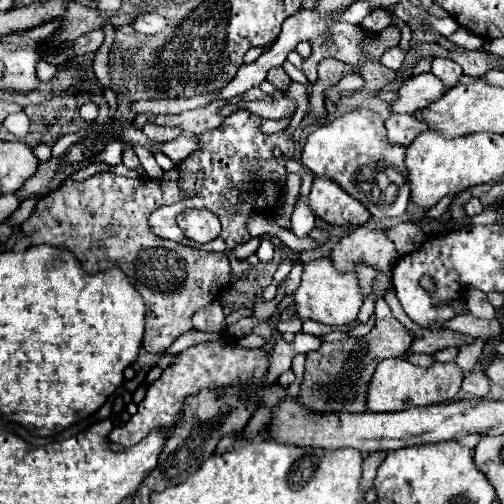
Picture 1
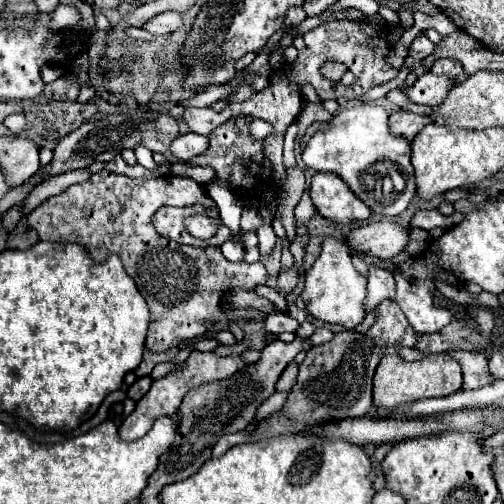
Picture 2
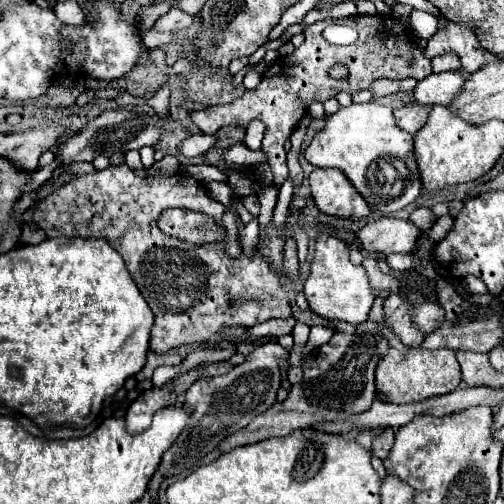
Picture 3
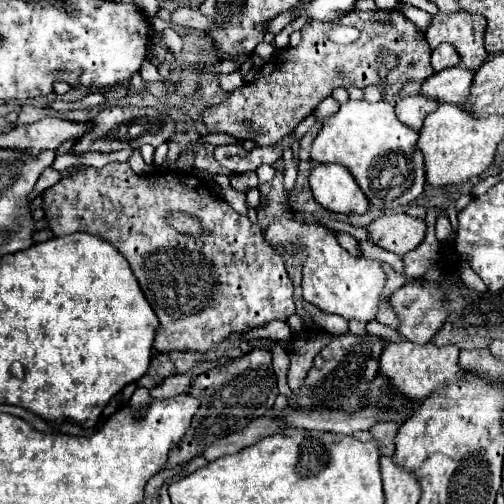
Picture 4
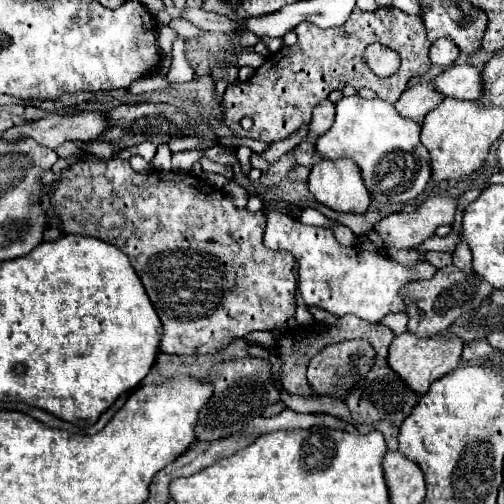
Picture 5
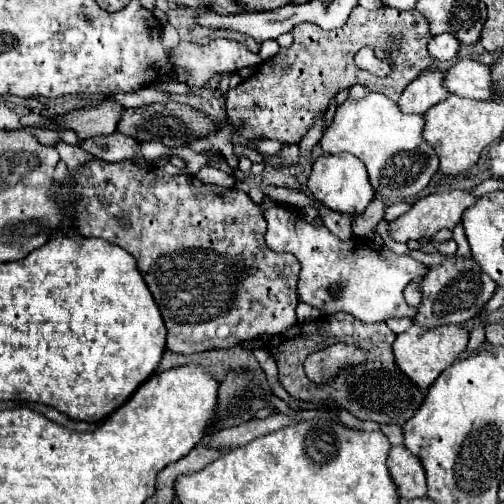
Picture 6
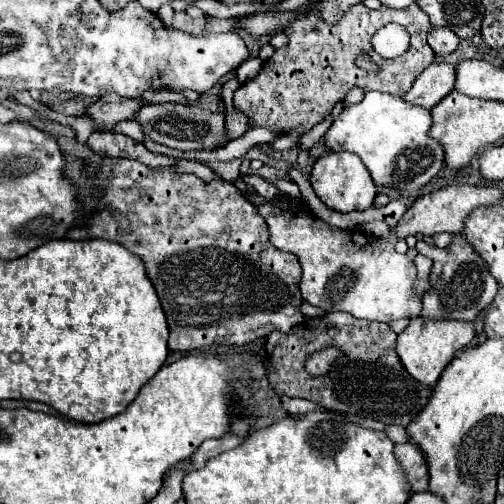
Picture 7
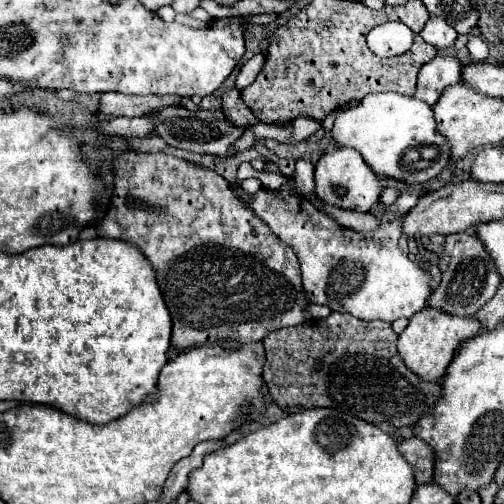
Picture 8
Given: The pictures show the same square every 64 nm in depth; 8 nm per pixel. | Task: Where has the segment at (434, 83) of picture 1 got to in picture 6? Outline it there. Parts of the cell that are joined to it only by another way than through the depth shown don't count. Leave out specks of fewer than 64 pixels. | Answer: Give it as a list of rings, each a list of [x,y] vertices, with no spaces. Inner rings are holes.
[[[460,60],[444,74],[444,88],[450,94],[474,100],[488,100],[494,96],[490,68],[476,60]]]

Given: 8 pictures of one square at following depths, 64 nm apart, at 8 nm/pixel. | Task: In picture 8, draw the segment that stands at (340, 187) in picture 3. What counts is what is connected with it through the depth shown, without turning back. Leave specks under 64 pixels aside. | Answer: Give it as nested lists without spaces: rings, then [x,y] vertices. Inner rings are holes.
[[[338,148],[334,152],[324,154],[316,164],[314,184],[316,184],[316,194],[322,202],[342,210],[356,210],[356,212],[368,212],[378,202],[382,192],[376,174],[368,168],[362,156],[352,148]]]

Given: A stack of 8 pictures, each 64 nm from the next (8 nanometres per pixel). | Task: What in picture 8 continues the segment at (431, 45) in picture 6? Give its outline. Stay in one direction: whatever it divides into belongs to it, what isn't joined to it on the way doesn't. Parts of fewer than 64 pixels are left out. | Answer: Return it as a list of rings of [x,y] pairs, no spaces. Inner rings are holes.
[[[432,16],[426,24],[426,28],[422,30],[422,36],[428,44],[432,44],[436,50],[446,50],[450,46],[454,46],[458,34],[450,24],[444,24],[444,20]]]

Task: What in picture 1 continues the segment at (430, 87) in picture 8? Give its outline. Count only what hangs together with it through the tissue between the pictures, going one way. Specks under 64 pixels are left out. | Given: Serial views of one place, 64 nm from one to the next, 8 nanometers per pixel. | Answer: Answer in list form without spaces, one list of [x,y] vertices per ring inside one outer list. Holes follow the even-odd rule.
[[[392,114],[386,122],[386,134],[388,134],[388,142],[390,144],[398,144],[398,146],[408,146],[418,134],[422,134],[428,126],[420,120],[416,120],[410,114]]]

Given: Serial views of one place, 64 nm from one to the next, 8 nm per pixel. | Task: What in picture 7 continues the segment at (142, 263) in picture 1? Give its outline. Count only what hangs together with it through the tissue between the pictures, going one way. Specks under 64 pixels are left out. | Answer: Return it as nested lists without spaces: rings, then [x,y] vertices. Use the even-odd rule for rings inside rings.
[[[104,158],[100,168],[98,168],[96,186],[102,188],[102,192],[96,196],[96,212],[86,222],[88,234],[92,238],[114,240],[114,242],[122,244],[124,248],[128,248],[130,252],[134,252],[136,256],[142,258],[142,262],[146,266],[146,274],[148,274],[152,286],[154,286],[154,290],[160,298],[160,304],[162,304],[166,320],[168,320],[168,328],[170,328],[168,348],[170,350],[190,352],[190,350],[204,350],[204,348],[212,348],[212,346],[244,346],[244,344],[254,342],[258,338],[266,338],[274,330],[288,332],[292,326],[296,326],[304,320],[304,316],[300,314],[302,298],[300,298],[300,290],[298,290],[302,268],[300,268],[296,256],[272,248],[272,244],[268,240],[268,228],[266,228],[264,218],[258,214],[258,208],[250,200],[246,200],[244,194],[234,184],[222,182],[222,180],[204,182],[204,180],[196,178],[194,174],[176,174],[172,168],[148,168],[138,160]]]

